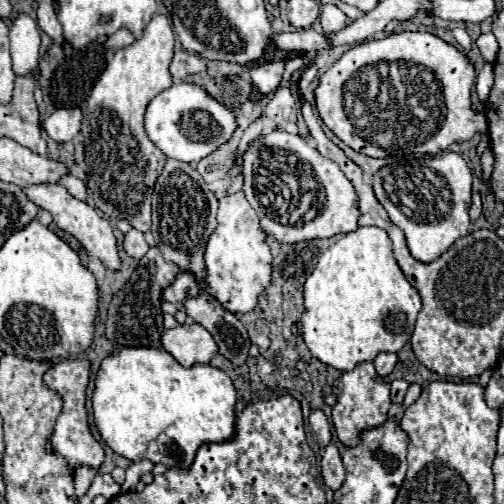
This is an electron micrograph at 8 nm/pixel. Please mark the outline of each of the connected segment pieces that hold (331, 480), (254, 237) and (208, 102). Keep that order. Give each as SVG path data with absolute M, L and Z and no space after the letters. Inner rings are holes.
M332 443L324 449L324 455L322 455L322 477L332 491L338 491L344 483L344 465L336 445Z
M242 191L220 199L218 227L208 239L204 259L208 271L204 281L208 283L208 291L212 291L212 295L216 295L216 299L234 315L254 311L258 295L272 281L272 253L266 243L266 233L260 227L260 219Z
M174 83L156 95L146 109L146 133L150 141L168 157L186 163L198 163L214 153L220 145L230 141L236 127L234 113L218 103L206 89L194 83Z

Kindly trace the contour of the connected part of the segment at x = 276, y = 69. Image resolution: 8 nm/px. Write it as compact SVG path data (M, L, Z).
M270 61L270 63L262 63L258 67L252 69L252 83L264 93L274 93L280 87L282 81L282 73L284 73L284 61Z

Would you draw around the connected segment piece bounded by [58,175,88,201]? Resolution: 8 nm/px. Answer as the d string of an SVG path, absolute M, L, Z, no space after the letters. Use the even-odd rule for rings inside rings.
M62 175L62 177L60 177L60 181L58 181L58 185L62 185L62 187L64 187L70 195L74 195L76 199L80 199L80 201L84 201L84 199L86 199L86 193L88 193L86 183L84 183L84 181L80 181L78 177Z

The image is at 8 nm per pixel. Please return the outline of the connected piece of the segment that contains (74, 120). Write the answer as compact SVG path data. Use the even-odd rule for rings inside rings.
M78 107L56 109L46 119L44 129L54 141L66 143L66 141L72 141L80 133L80 123L82 123L82 111Z

